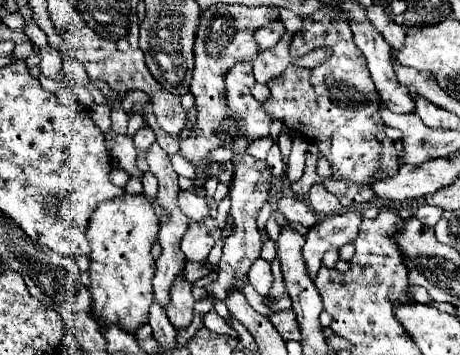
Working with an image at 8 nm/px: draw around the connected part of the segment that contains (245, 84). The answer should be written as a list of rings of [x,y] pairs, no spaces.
[[[238,63],[226,75],[226,99],[228,107],[236,119],[236,125],[230,127],[228,135],[222,135],[222,147],[234,143],[234,135],[246,135],[250,141],[270,133],[270,117],[262,109],[250,89],[254,85],[252,63]]]

